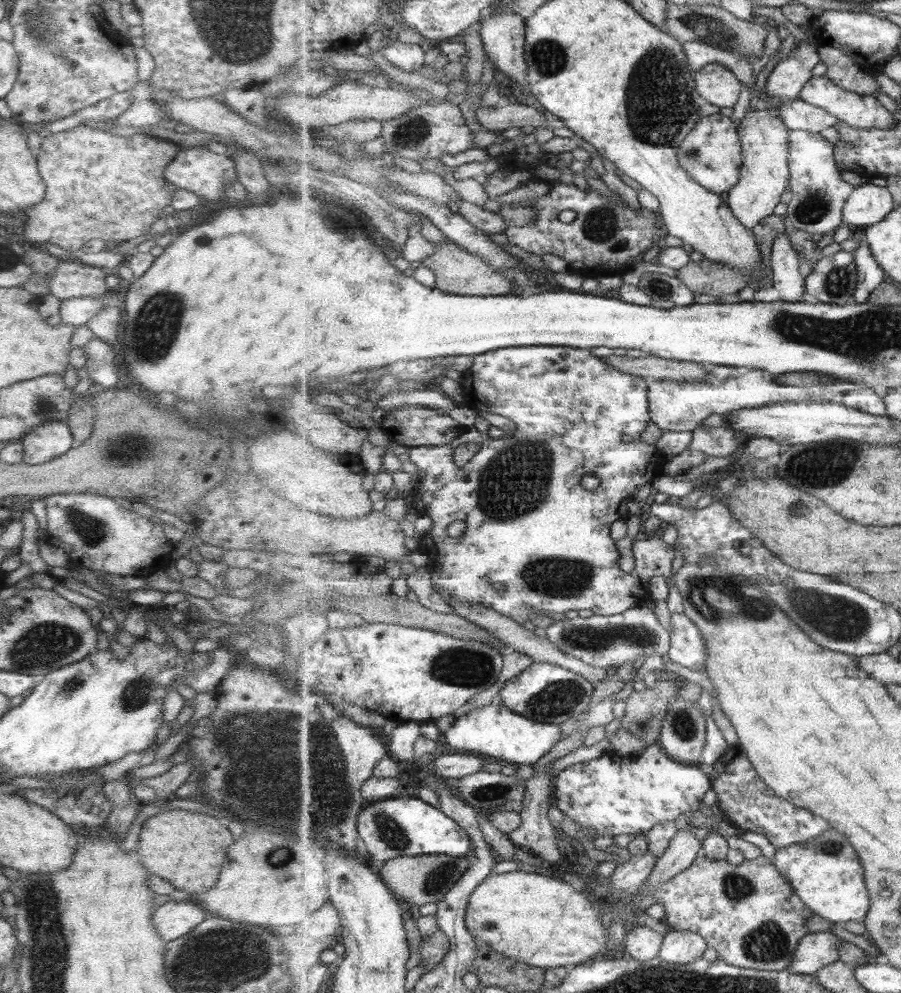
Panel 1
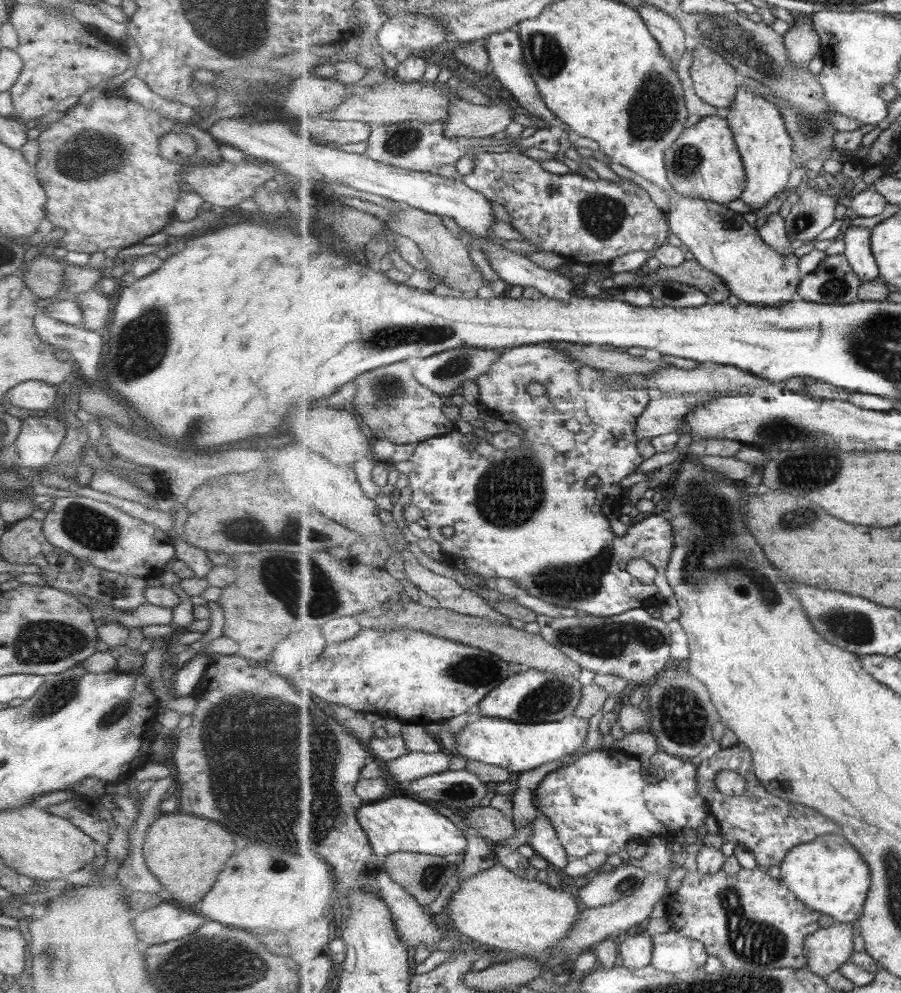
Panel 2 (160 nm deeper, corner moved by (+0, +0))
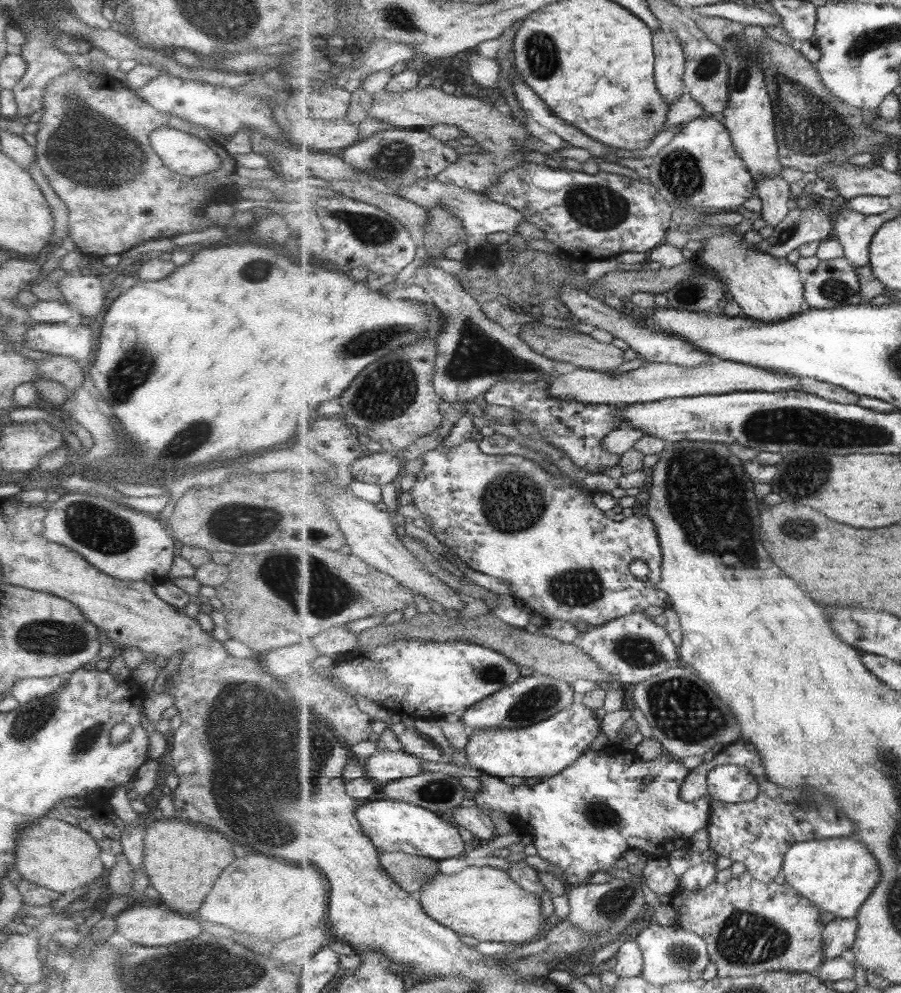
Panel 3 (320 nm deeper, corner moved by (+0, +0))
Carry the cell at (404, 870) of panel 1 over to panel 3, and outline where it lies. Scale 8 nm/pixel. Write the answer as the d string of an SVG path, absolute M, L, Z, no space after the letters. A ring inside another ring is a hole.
M384 852L380 854L381 865L407 892L418 895L420 890L439 872L437 860L406 854Z

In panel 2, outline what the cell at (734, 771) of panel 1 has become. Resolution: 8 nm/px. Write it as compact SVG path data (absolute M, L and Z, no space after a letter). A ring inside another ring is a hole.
M738 742L732 747L717 752L713 758L703 761L698 767L701 796L705 797L710 812L718 817L719 834L723 842L736 840L737 847L750 850L757 865L765 871L771 866L780 867L783 860L796 846L813 842L820 836L843 834L843 827L816 808L795 804L774 796L759 781L754 769L753 754L747 745ZM723 771L733 771L747 780L747 793L742 796L729 797L717 789L716 776Z

